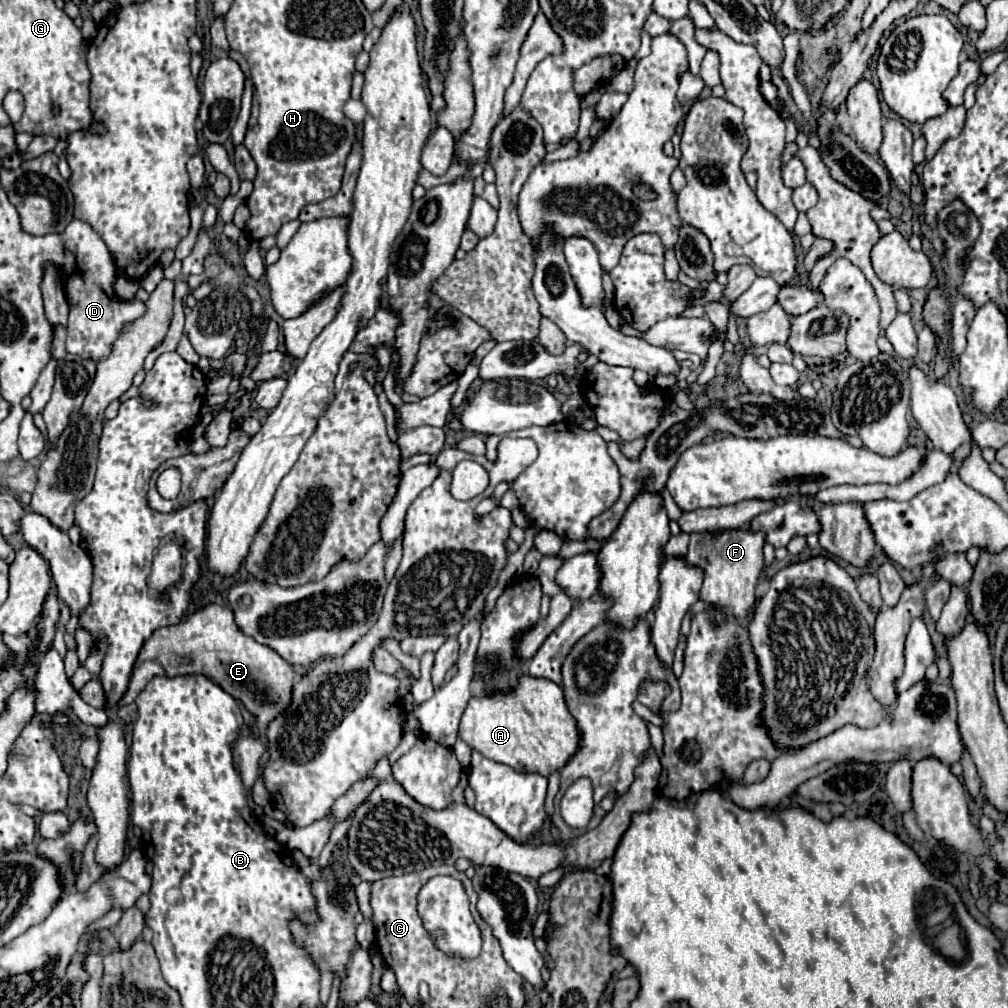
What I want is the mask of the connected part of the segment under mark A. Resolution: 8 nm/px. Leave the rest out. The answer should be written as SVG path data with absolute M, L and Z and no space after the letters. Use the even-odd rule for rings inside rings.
M523 675L513 693L471 697L459 727L459 737L485 757L505 763L515 771L529 771L549 777L579 751L581 731L569 713L563 689L553 681Z

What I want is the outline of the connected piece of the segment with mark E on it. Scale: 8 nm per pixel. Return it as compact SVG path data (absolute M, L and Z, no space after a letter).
M207 605L191 617L185 617L181 625L157 629L157 633L153 633L153 637L145 641L137 657L137 665L133 667L133 681L129 685L129 693L125 693L125 697L121 699L121 705L133 703L155 675L177 677L199 673L215 681L225 693L237 699L257 719L259 737L267 747L265 729L291 703L295 671L271 647L261 645L253 637L245 635L235 623L233 611L223 605Z

